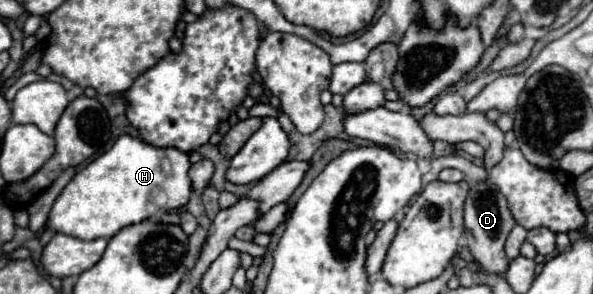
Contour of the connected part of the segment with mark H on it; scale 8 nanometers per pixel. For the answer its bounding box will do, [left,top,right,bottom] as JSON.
[47,135,191,239]

